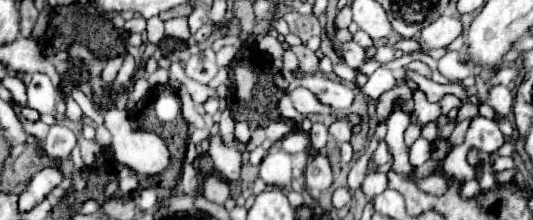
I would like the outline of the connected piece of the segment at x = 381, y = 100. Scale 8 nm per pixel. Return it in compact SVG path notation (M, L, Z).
M401 86L401 88L393 88L383 92L377 100L375 100L375 112L377 112L377 122L383 124L387 120L387 116L393 112L393 98L409 98L409 88Z

